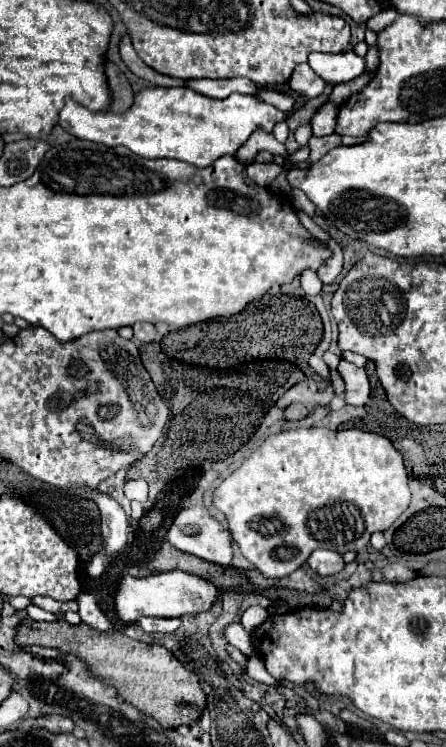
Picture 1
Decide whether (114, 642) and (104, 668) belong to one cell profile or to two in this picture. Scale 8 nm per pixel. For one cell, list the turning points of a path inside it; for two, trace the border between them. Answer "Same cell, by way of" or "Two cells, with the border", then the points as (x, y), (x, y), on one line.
Same cell, by way of (106, 664)

